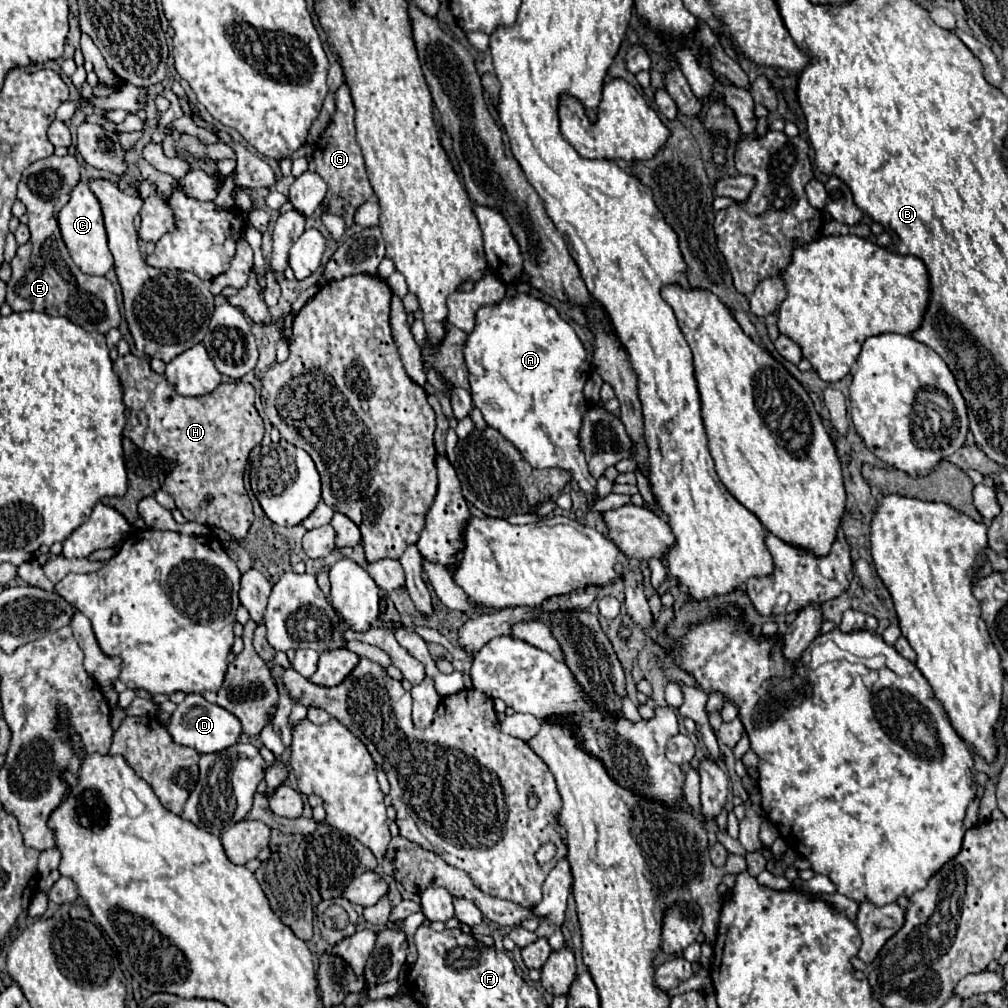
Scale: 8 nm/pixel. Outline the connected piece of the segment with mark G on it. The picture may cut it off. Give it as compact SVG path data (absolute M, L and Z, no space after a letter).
M343 84L337 90L337 112L331 118L331 124L327 126L327 130L321 134L315 152L313 152L313 160L309 162L309 170L317 172L329 186L327 196L323 200L323 208L327 208L333 214L339 214L345 218L347 226L353 226L353 212L367 200L371 200L373 190L365 172L365 164L363 164L363 154L361 148L357 146L355 140L355 124L353 124L353 100L349 94L347 84Z

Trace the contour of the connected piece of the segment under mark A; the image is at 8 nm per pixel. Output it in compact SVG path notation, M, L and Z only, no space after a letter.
M527 294L505 296L497 304L483 304L475 312L475 328L467 334L463 348L465 364L469 370L469 384L473 404L483 412L485 422L491 428L497 428L523 458L533 468L565 468L573 474L575 482L593 504L597 502L595 484L597 480L589 474L583 452L579 450L579 428L581 418L587 410L587 400L583 396L583 386L589 378L591 366L587 362L585 348L577 338L575 330L559 316L559 312L545 300Z

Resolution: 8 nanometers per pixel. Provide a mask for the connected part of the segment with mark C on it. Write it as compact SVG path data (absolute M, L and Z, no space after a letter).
M77 182L77 186L71 192L69 202L61 208L61 212L57 214L57 222L59 222L59 230L63 236L63 242L73 258L73 262L85 272L85 274L93 274L93 276L105 276L107 270L113 268L113 256L109 252L107 246L107 234L105 234L105 226L103 226L103 214L101 214L101 204L97 200L97 196L89 190L87 182Z

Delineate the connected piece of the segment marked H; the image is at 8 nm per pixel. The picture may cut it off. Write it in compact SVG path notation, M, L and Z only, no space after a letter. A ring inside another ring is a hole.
M133 354L117 358L113 362L113 370L123 386L123 404L127 418L123 436L131 438L139 448L151 452L153 456L163 454L163 458L175 462L175 468L165 478L165 490L173 496L181 514L191 522L221 528L233 540L243 540L253 522L253 508L243 482L245 466L249 452L263 440L263 420L255 408L255 388L249 382L233 380L221 382L213 392L209 392L209 396L185 398L173 392L167 378L153 372L147 360Z

